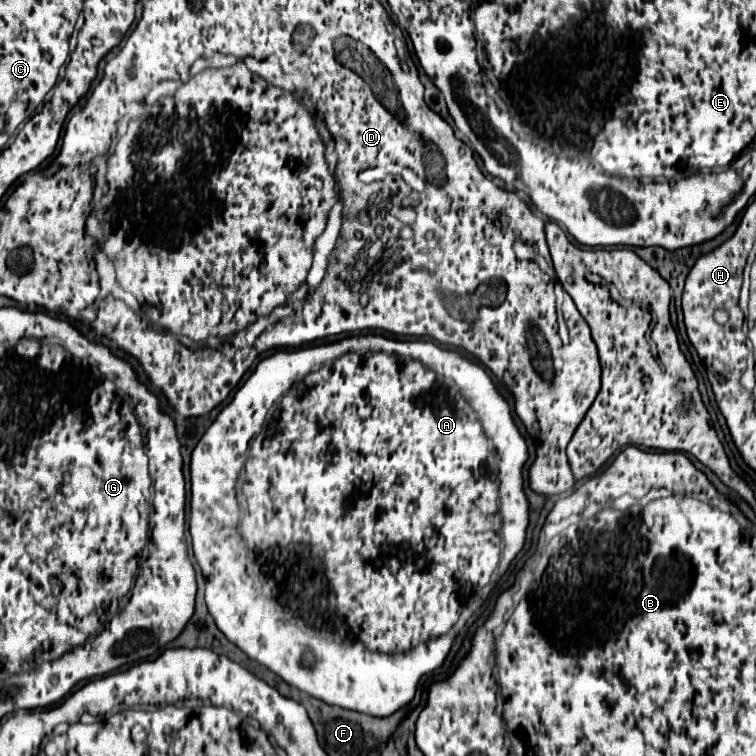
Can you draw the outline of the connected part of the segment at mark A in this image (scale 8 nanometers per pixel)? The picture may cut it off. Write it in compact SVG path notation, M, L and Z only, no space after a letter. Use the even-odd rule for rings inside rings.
M361 334L358 335L358 338L344 338L344 340L340 340L340 342L332 342L328 344L316 345L316 346L306 346L300 347L298 349L279 349L276 351L276 354L272 354L270 358L264 358L264 360L260 360L260 364L256 366L256 370L250 374L250 378L238 388L238 392L234 394L234 398L232 398L232 402L228 404L228 406L224 406L222 408L222 412L218 414L218 418L214 420L214 424L206 430L206 434L200 438L200 442L196 444L196 448L194 448L194 452L192 452L192 462L190 462L190 536L192 536L192 548L194 548L194 556L196 556L196 562L198 562L198 566L200 566L200 570L202 570L202 574L204 574L204 580L206 580L206 604L208 604L208 610L210 610L210 614L212 614L212 618L214 618L214 622L216 622L216 626L224 632L224 636L232 642L232 644L236 644L248 658L252 658L252 660L256 660L258 664L262 664L262 666L266 666L268 670L272 670L274 674L278 674L284 682L288 682L290 686L296 686L298 690L302 690L302 692L306 692L306 694L310 694L310 696L314 696L314 698L318 698L318 700L322 700L322 702L326 702L326 704L334 704L334 706L342 706L342 708L350 708L350 710L358 710L358 712L364 712L364 714L370 714L370 716L390 716L392 712L396 712L398 708L402 708L402 706L406 706L412 698L414 698L414 692L416 692L416 684L418 684L418 680L420 680L420 676L424 676L424 674L428 674L428 672L432 672L432 670L436 670L442 662L444 662L444 658L446 658L446 654L448 654L448 650L450 650L450 646L452 646L452 640L454 640L454 636L450 636L450 634L446 634L454 624L456 624L456 620L460 618L460 614L462 614L462 610L464 610L464 606L466 606L466 602L472 598L472 594L474 594L474 588L482 588L482 586L486 586L488 582L490 582L490 576L492 576L492 572L494 570L498 570L498 572L504 572L506 568L508 569L510 563L512 562L512 558L520 552L520 548L522 548L522 544L524 544L524 534L526 534L526 522L528 522L528 500L526 500L526 496L524 496L524 488L522 488L522 466L524 466L524 462L528 460L528 446L526 446L526 440L522 438L522 434L518 432L518 428L516 428L516 424L514 424L514 420L512 420L512 416L510 416L510 408L508 408L508 402L504 400L504 396L498 392L498 388L496 388L496 384L492 382L492 378L488 376L488 372L480 366L480 364L476 364L476 362L472 362L472 360L468 360L468 358L464 358L460 352L448 352L448 350L440 350L436 343L434 342L426 342L422 339L419 340L394 340L392 338L385 338L381 335L373 335L373 334ZM482 426L486 426L486 434L490 434L490 442L494 442L494 450L498 450L498 462L496 462L496 458L494 458L494 452L490 450L490 446L488 446L488 438L486 438L486 434L484 434L484 428Z

